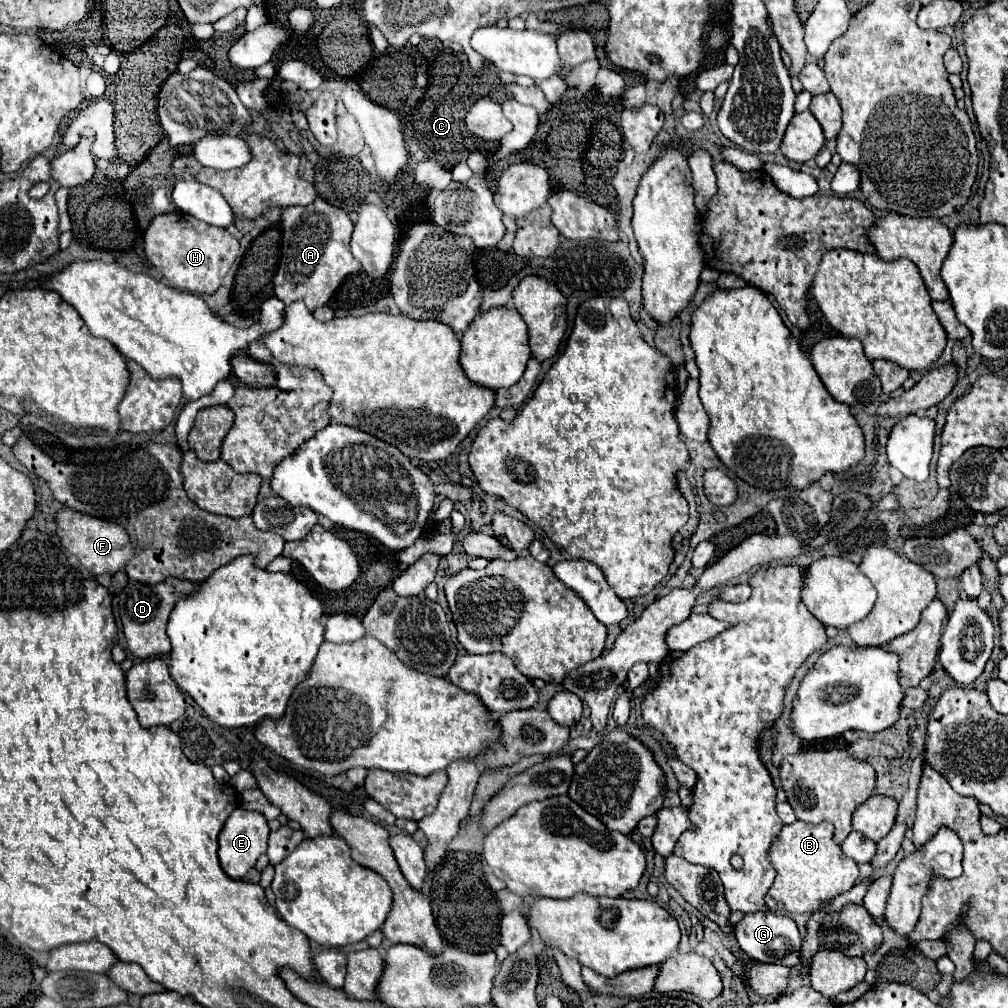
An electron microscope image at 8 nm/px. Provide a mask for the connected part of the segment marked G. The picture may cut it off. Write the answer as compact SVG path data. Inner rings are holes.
M755 912L745 914L745 918L735 924L735 936L741 946L741 950L763 964L775 962L785 966L797 966L799 964L799 948L801 948L801 934L797 930L797 924L789 916L779 916L773 912Z

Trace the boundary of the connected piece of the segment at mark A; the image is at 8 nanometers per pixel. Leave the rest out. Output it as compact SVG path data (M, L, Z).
M317 198L309 206L291 206L281 214L283 222L283 244L281 262L273 278L275 296L285 304L303 300L309 310L325 306L339 284L349 274L357 274L361 264L353 258L349 250L349 240L353 232L353 222L345 210L327 204Z

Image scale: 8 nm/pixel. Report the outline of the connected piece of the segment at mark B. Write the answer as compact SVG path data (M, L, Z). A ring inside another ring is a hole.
M793 822L783 826L781 834L773 840L767 858L771 860L777 876L767 890L765 906L779 914L799 914L799 912L815 912L823 902L839 896L849 890L857 876L857 864L843 856L839 844L833 842L833 824L807 824Z

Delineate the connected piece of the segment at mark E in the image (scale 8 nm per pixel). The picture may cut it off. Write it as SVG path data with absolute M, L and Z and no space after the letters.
M235 808L219 834L221 868L231 878L243 878L267 850L269 826L261 812Z

